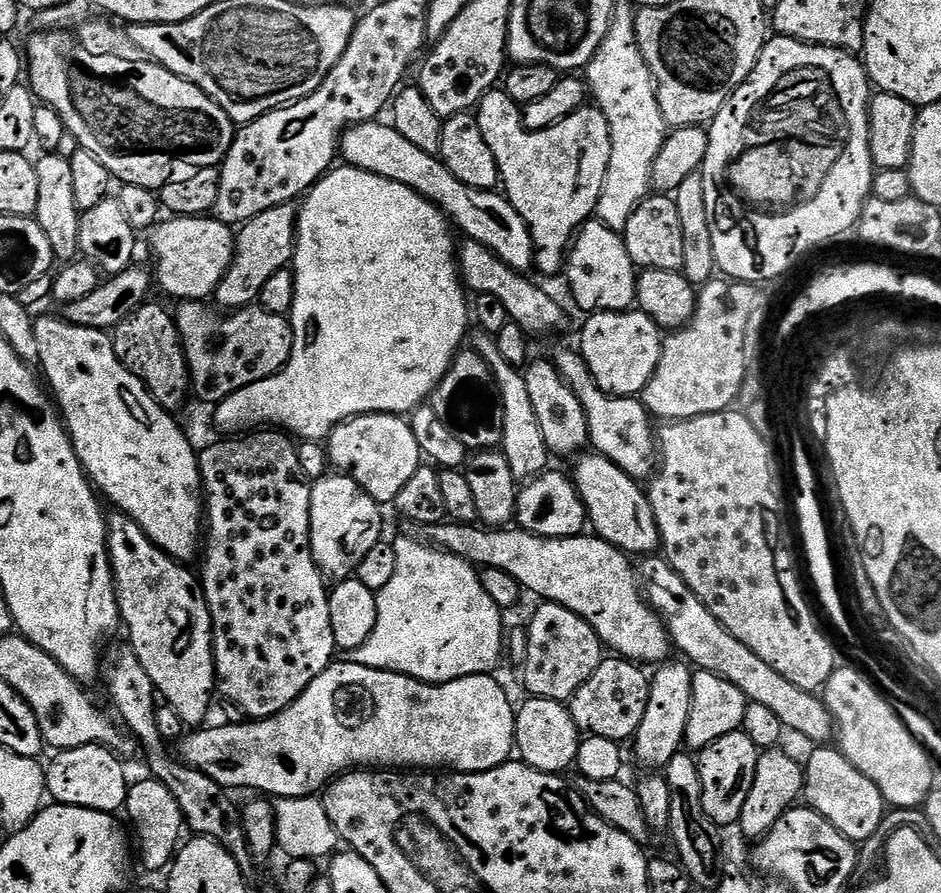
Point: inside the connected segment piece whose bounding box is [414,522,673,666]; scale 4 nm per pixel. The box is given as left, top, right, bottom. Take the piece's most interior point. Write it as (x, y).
(592, 578)

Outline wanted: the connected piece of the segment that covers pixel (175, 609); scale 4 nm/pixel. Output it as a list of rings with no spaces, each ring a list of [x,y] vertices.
[[[113,511],[107,517],[108,521],[108,557],[112,563],[112,576],[116,580],[116,601],[120,607],[120,618],[123,627],[128,627],[127,643],[132,645],[134,654],[138,654],[138,662],[142,662],[142,670],[146,670],[146,674],[150,674],[150,682],[154,682],[157,693],[162,697],[163,703],[167,707],[174,710],[174,714],[178,714],[181,725],[184,726],[200,726],[205,723],[204,720],[208,716],[208,711],[212,708],[212,692],[217,691],[216,682],[216,656],[212,652],[212,619],[210,618],[210,610],[208,603],[204,597],[204,589],[201,581],[191,572],[191,567],[185,566],[181,561],[175,560],[174,557],[166,555],[154,542],[150,542],[150,538],[142,530],[142,526],[138,526],[138,522],[134,522],[125,512]]]

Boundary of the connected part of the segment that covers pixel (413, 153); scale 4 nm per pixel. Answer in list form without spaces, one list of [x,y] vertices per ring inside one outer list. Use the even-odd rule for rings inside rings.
[[[368,121],[348,128],[340,137],[339,155],[344,156],[343,163],[349,168],[366,170],[376,176],[390,178],[400,185],[410,186],[422,198],[440,207],[445,216],[457,229],[465,233],[467,239],[482,242],[486,250],[490,250],[508,268],[523,274],[533,271],[536,258],[536,248],[532,245],[532,235],[518,210],[508,200],[508,197],[496,190],[486,188],[471,188],[447,170],[439,157],[426,154],[418,146],[411,145],[396,128],[389,123]]]

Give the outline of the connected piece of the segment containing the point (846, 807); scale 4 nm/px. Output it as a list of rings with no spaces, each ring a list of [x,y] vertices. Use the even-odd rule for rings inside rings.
[[[816,746],[803,765],[803,799],[830,826],[834,826],[847,840],[863,842],[878,830],[886,813],[886,801],[878,786],[855,768],[836,746]],[[808,799],[808,800],[807,800]]]

